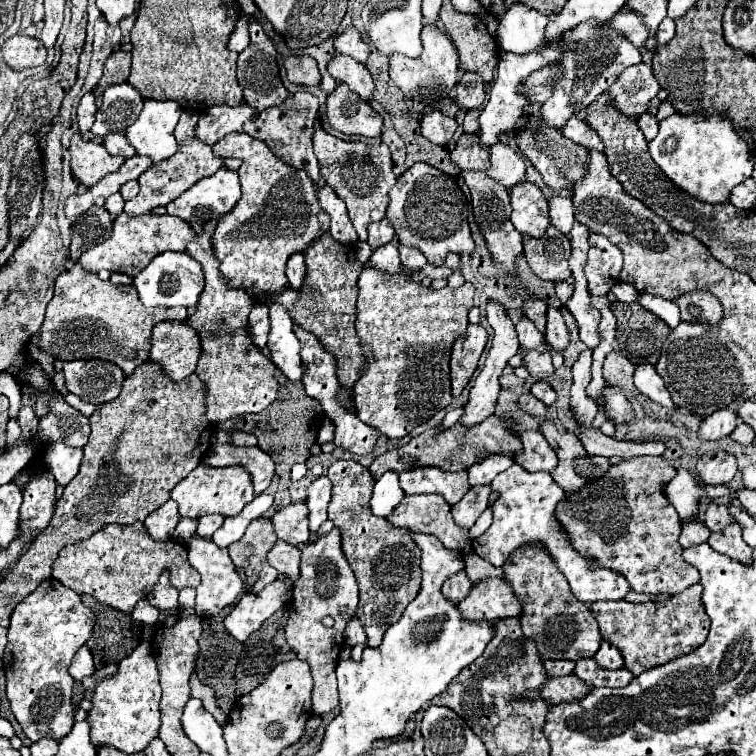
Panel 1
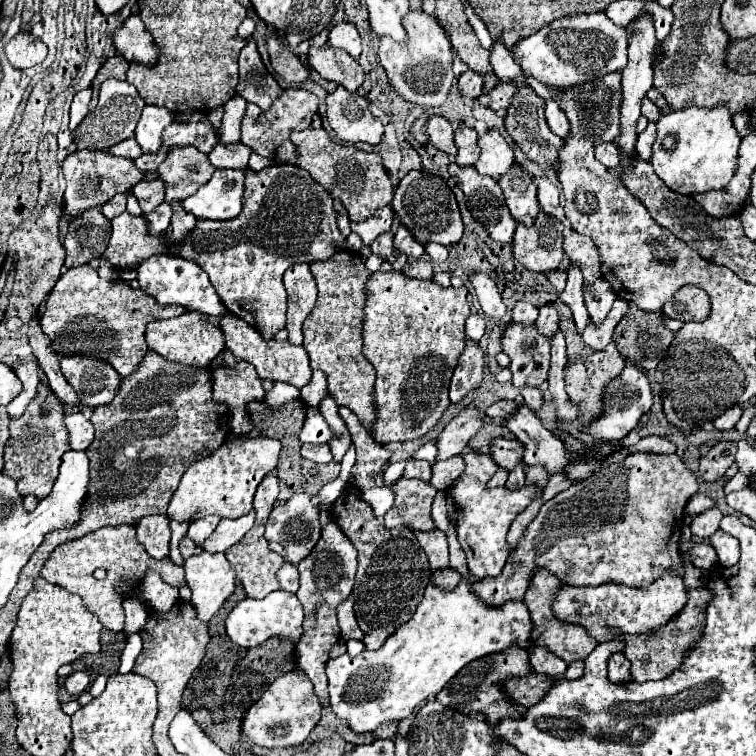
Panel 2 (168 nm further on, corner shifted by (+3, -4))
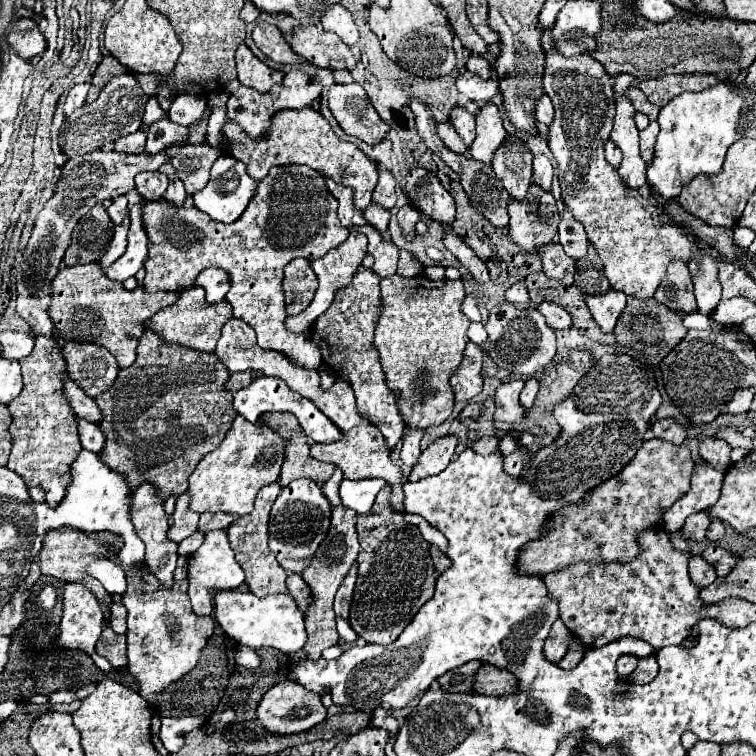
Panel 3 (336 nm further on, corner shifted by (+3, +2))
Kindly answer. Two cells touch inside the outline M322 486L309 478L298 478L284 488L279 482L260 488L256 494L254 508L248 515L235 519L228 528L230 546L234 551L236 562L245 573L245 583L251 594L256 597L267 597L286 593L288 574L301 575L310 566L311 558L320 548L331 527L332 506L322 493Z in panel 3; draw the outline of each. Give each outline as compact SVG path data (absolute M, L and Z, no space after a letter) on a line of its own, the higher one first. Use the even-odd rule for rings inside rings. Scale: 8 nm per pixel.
M298 478L280 490L276 501L271 508L269 517L269 546L276 560L287 571L287 574L296 573L301 575L310 566L311 558L320 548L322 541L326 538L331 527L332 506L322 493L322 486L309 478Z
M279 482L260 488L260 491L256 494L253 511L235 519L226 529L236 562L244 570L245 583L248 585L251 594L256 595L256 597L267 597L287 591L288 574L287 571L282 569L274 553L270 550L268 531L271 508L281 489L283 487L280 486Z

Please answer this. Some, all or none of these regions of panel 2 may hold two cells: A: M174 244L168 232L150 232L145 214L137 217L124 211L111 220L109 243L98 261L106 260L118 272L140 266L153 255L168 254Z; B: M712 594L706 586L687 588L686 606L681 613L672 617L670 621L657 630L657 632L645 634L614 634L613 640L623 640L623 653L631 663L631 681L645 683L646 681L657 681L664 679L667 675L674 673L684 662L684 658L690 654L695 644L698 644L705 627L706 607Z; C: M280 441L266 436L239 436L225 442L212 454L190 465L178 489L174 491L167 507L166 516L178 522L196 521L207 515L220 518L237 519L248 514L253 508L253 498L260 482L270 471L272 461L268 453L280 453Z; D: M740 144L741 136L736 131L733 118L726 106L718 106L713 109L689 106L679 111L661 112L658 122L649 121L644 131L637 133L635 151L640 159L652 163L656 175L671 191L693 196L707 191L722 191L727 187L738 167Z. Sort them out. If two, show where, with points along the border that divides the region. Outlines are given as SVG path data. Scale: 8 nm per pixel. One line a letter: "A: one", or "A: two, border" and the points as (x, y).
A: one
B: one
C: one
D: two, border (656, 122), (656, 133), (651, 146), (649, 160)

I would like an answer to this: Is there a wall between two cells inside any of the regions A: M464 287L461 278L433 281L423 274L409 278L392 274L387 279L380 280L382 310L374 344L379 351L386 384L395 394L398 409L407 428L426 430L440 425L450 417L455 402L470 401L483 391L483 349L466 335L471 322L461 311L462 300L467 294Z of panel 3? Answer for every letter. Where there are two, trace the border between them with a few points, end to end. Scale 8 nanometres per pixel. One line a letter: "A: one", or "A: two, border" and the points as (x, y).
A: two, border (468, 339), (464, 345), (460, 362), (448, 381), (455, 401)

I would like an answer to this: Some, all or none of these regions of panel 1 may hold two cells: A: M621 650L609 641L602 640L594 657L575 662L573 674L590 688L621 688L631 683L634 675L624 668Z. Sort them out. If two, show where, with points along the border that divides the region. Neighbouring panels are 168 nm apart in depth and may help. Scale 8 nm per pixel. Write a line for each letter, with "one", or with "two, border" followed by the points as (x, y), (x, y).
A: two, border (594, 657), (594, 660), (603, 668), (623, 668)

